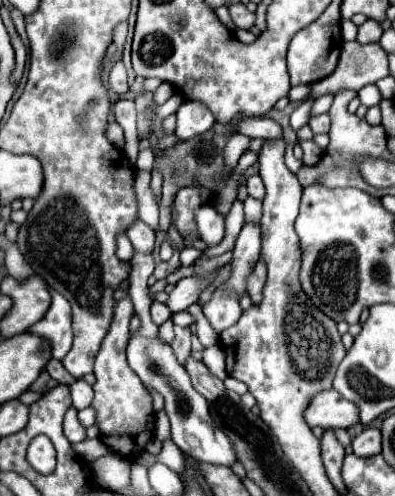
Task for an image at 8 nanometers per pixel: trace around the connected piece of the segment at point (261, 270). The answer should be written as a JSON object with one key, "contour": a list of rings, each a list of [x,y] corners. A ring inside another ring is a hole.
{"contour":[[[260,258],[260,260],[254,264],[254,268],[250,270],[248,280],[246,280],[246,290],[248,290],[248,294],[250,294],[250,298],[252,298],[254,304],[258,304],[260,298],[262,298],[264,282],[266,282],[266,266],[264,266],[264,260]]]}

